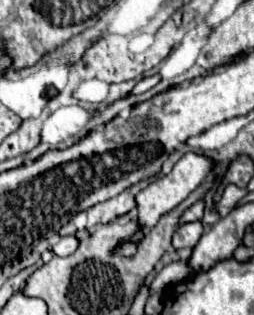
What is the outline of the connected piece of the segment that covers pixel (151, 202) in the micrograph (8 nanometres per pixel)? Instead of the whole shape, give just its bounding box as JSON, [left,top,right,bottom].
[136,153,214,239]

